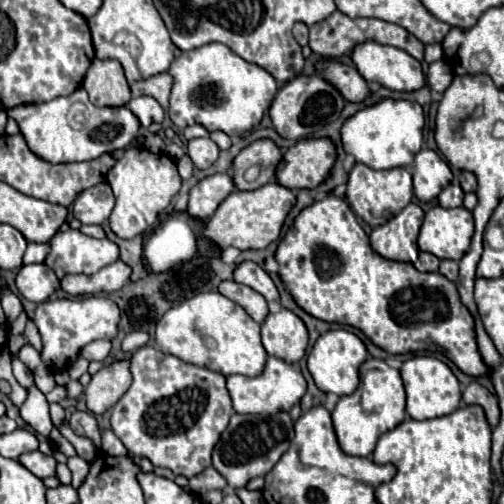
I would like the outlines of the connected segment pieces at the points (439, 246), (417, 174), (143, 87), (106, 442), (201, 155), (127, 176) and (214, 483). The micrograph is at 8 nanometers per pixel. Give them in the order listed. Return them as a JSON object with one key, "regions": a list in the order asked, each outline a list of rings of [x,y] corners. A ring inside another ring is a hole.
{"regions":[[[[436,205],[424,217],[418,235],[418,247],[420,251],[432,253],[438,259],[460,261],[470,249],[472,235],[474,219],[468,209],[444,209]]],[[[422,149],[412,165],[414,195],[420,201],[432,201],[452,181],[452,171],[444,159],[432,149]]],[[[158,73],[148,79],[136,81],[132,85],[132,95],[150,95],[154,97],[164,109],[168,109],[168,97],[170,97],[172,77],[168,73]]],[[[102,431],[102,453],[106,455],[126,455],[126,449],[112,431]]],[[[210,137],[188,141],[188,155],[198,169],[208,169],[210,165],[214,165],[218,159],[218,153],[220,149]]],[[[140,145],[126,149],[126,153],[106,175],[106,181],[110,183],[116,197],[116,207],[110,215],[110,229],[120,239],[132,239],[152,227],[158,219],[158,213],[168,207],[170,199],[180,191],[182,185],[176,163],[166,153],[158,155]]],[[[208,467],[208,469],[204,469],[200,475],[196,475],[196,477],[190,479],[190,489],[192,489],[194,493],[198,493],[198,495],[202,495],[202,493],[206,493],[206,491],[210,491],[210,489],[220,489],[220,491],[224,491],[226,487],[228,487],[228,483],[224,481],[224,477],[222,477],[214,467]]]]}

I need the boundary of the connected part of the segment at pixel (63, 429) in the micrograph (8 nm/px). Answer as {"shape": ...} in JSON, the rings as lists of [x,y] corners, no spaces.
{"shape":[[[64,421],[62,425],[58,425],[56,427],[72,445],[74,445],[74,449],[76,449],[76,453],[82,457],[82,459],[86,459],[86,461],[92,461],[94,457],[96,457],[96,447],[92,445],[92,441],[88,441],[88,439],[84,439],[84,437],[78,437],[76,433],[72,433],[72,429],[68,427],[68,421]]]}

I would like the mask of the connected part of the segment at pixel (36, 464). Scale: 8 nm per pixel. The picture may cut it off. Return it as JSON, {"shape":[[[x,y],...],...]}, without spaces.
{"shape":[[[40,451],[22,453],[22,455],[18,457],[18,461],[20,461],[28,471],[32,471],[36,477],[40,477],[40,479],[50,477],[50,475],[56,475],[56,461],[54,461],[54,457],[44,455],[44,453],[40,453]]]}

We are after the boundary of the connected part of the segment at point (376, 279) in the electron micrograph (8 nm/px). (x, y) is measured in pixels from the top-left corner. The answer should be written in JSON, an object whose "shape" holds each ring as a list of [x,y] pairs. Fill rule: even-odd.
{"shape":[[[328,195],[322,201],[302,209],[276,249],[280,265],[278,275],[292,299],[312,317],[360,329],[374,345],[386,353],[414,353],[420,349],[442,349],[446,357],[466,375],[486,375],[488,369],[478,353],[474,337],[474,319],[462,305],[458,289],[440,273],[420,273],[412,263],[400,263],[380,257],[368,243],[346,199]]]}

